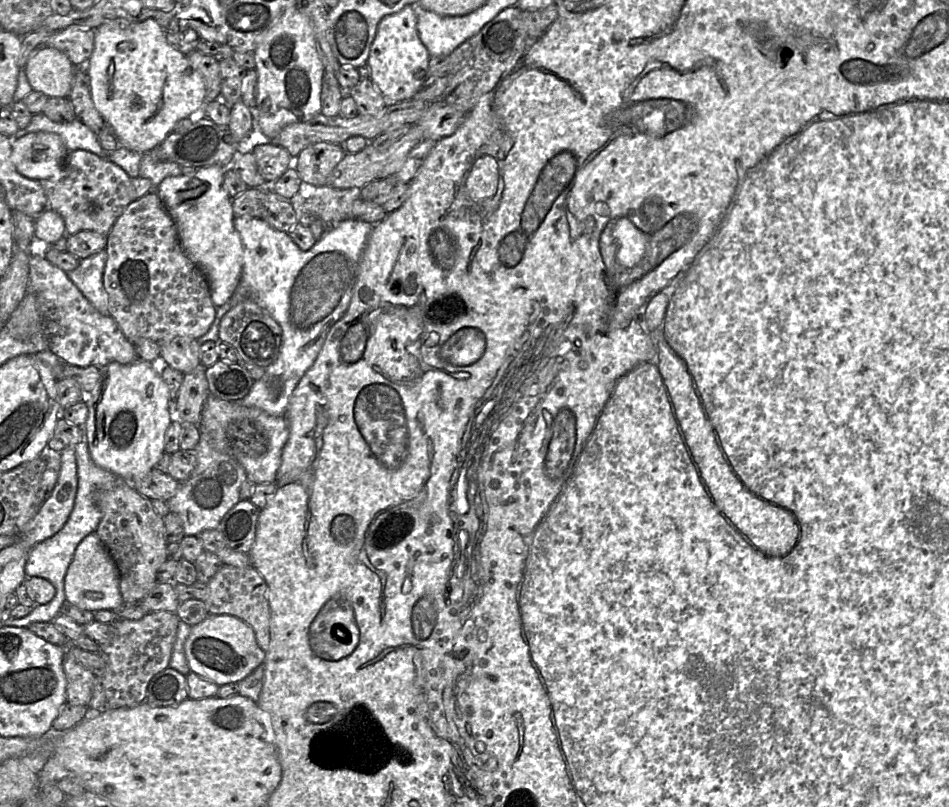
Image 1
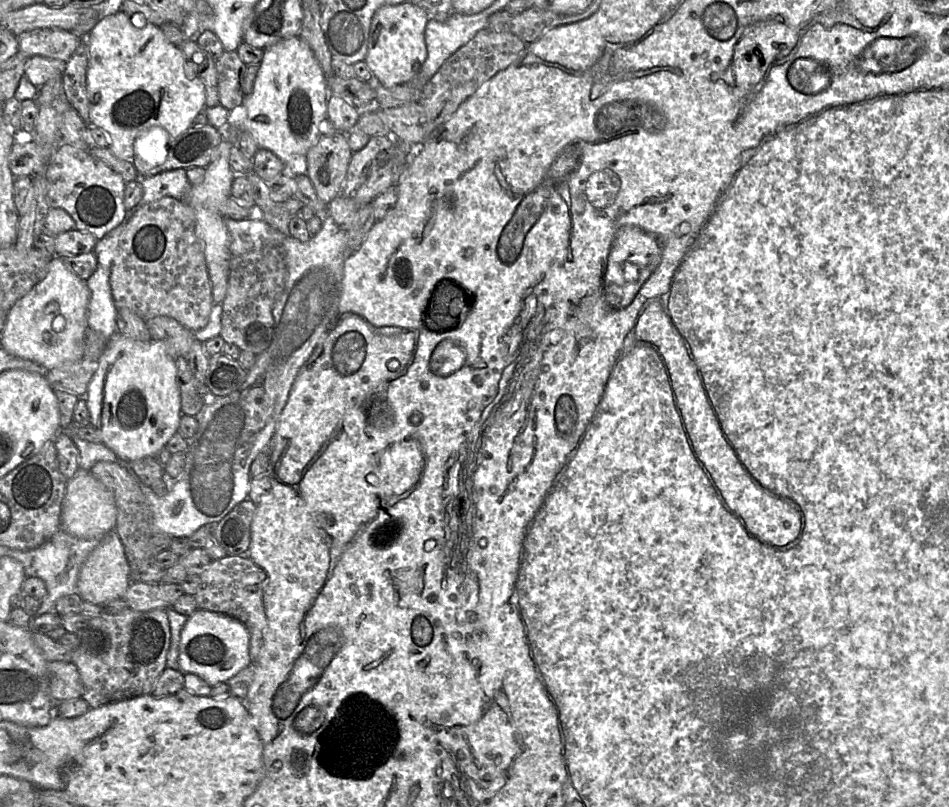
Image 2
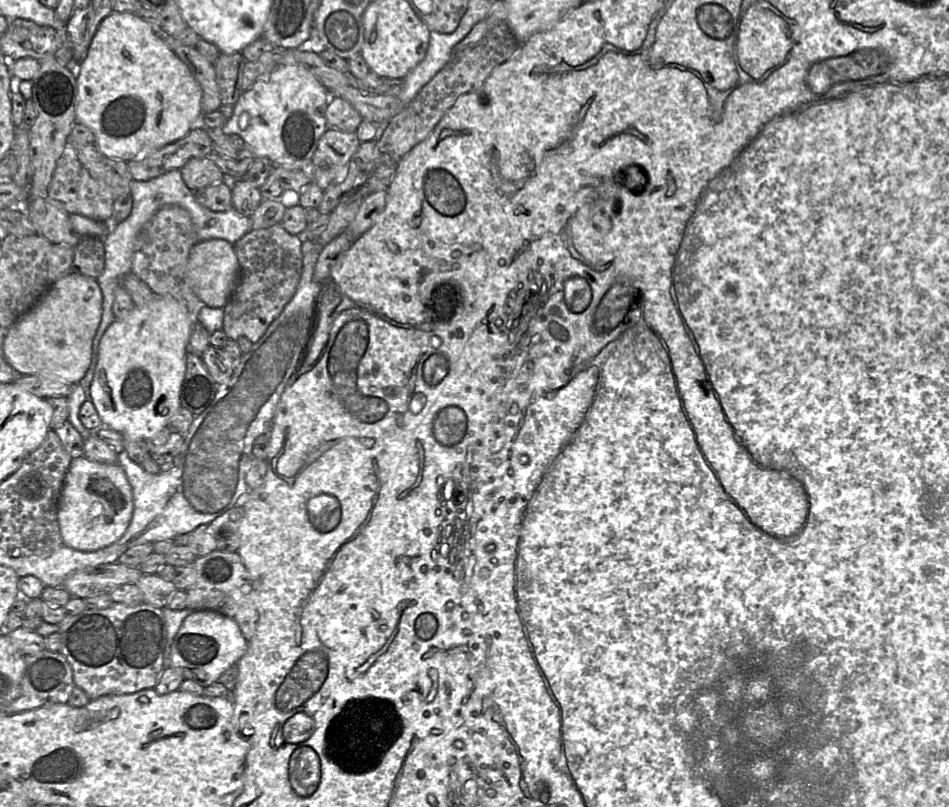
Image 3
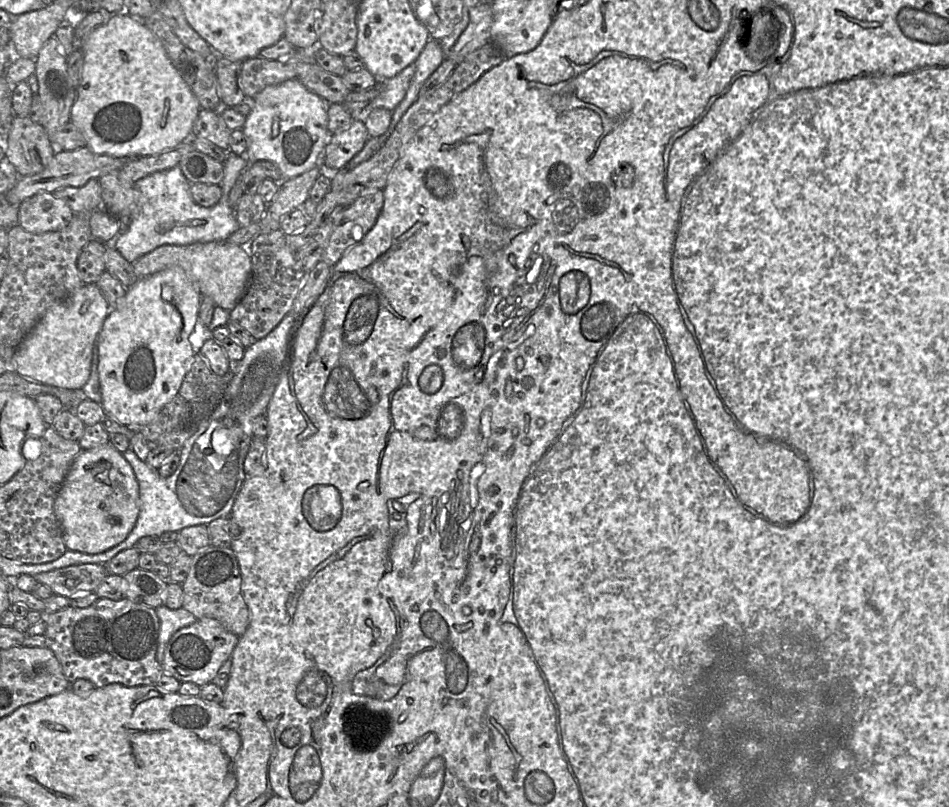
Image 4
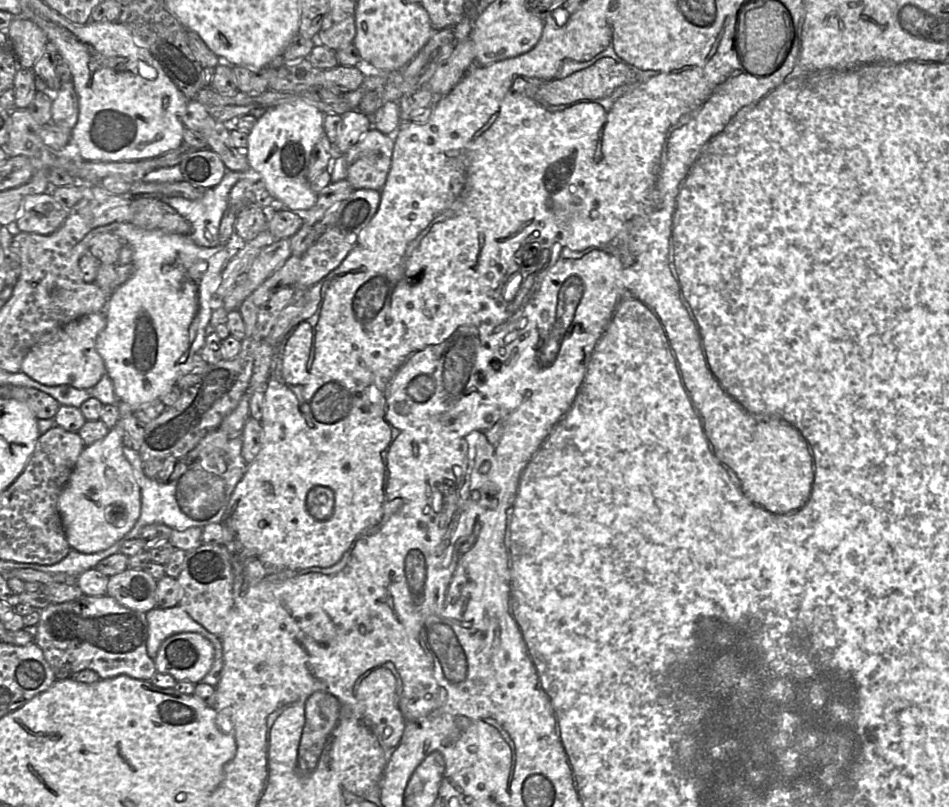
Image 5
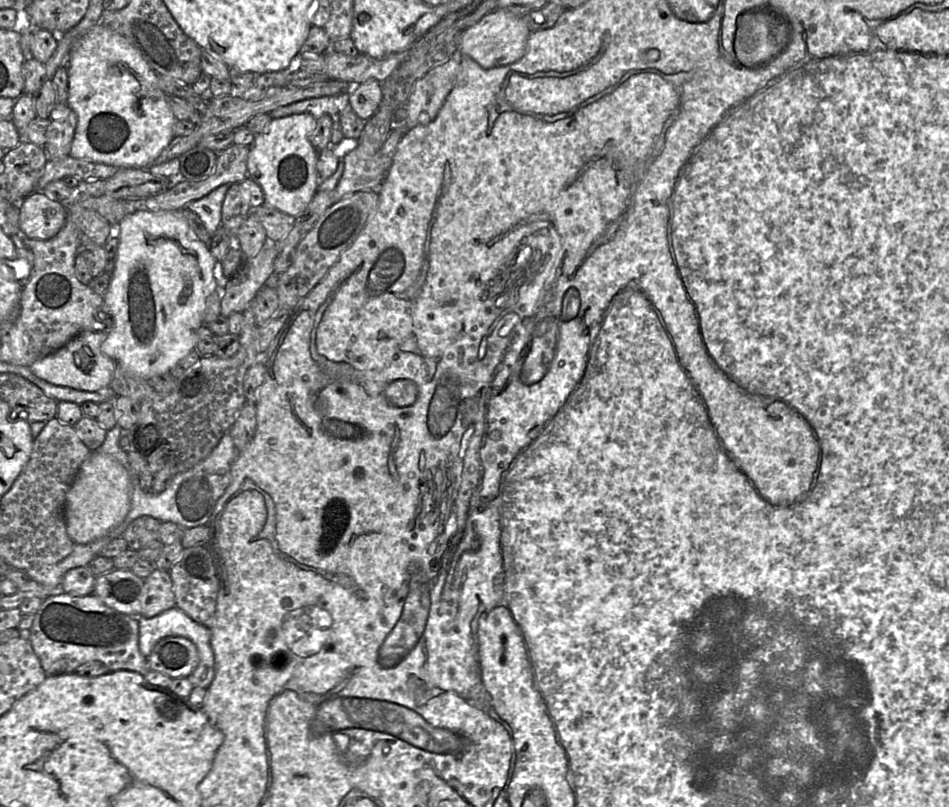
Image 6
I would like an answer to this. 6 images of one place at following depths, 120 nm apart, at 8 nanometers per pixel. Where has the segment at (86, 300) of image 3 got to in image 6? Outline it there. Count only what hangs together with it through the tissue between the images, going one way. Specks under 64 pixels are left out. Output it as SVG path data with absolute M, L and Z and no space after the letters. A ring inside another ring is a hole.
M102 320L98 322L96 328L97 331L81 332L59 350L34 362L30 370L40 379L57 386L90 392L108 387L114 376L116 362L101 350L104 322Z

